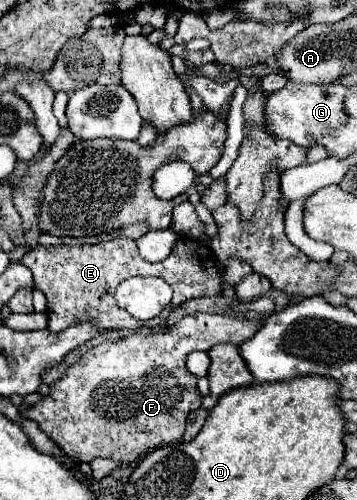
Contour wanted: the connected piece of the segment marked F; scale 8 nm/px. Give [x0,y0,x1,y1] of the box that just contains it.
[22,314,260,462]

